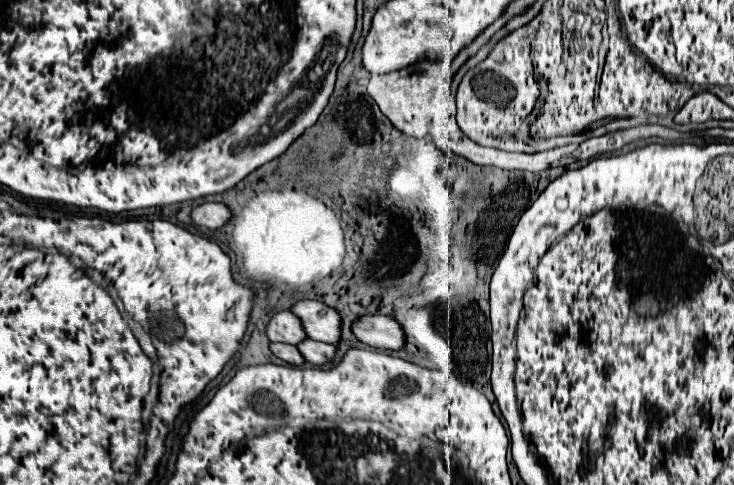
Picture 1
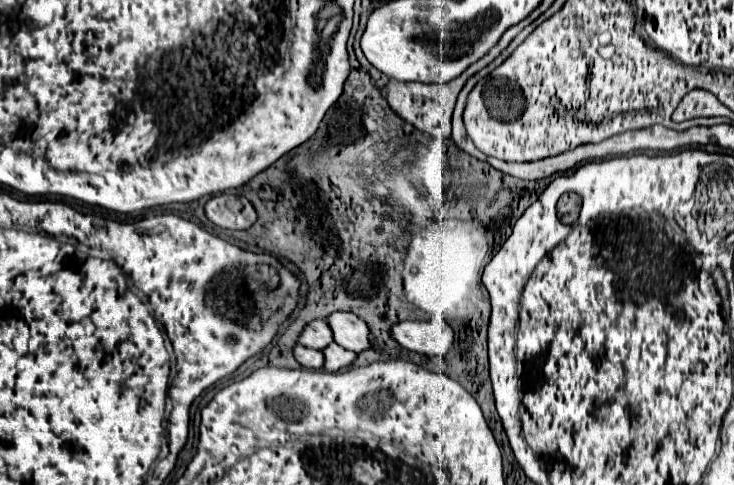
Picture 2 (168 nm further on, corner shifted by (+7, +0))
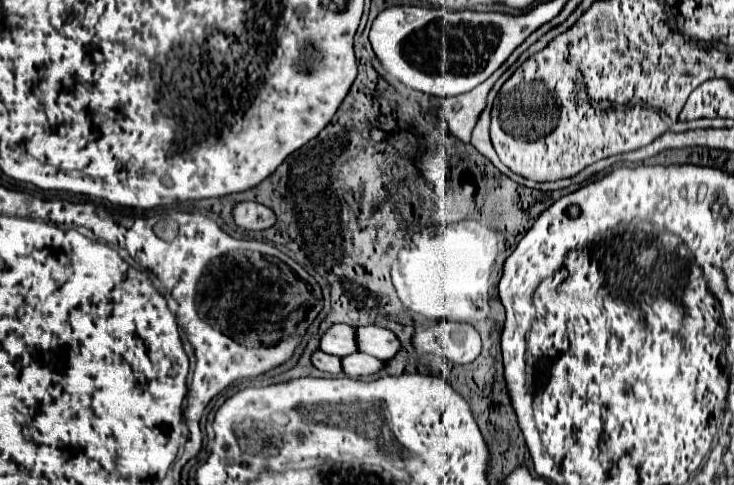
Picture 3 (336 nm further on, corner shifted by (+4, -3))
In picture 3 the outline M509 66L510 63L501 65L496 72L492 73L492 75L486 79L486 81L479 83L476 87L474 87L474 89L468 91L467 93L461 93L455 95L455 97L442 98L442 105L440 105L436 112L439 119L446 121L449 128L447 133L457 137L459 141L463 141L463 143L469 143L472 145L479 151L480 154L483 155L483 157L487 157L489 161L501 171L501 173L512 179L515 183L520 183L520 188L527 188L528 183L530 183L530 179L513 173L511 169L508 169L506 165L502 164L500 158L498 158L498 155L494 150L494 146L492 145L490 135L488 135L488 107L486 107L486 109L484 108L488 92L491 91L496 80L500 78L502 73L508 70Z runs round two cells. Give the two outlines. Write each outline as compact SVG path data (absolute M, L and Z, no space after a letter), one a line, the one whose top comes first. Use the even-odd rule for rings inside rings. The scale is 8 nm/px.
M505 63L492 73L486 81L479 83L467 93L455 97L442 98L439 109L436 111L439 119L446 121L449 130L447 133L457 137L463 143L469 143L472 128L475 128L480 112L485 109L487 94L502 73L508 70L510 63Z
M488 107L480 112L480 116L478 116L475 128L472 128L469 144L476 148L476 150L478 150L483 157L487 157L489 161L501 171L501 173L512 179L512 181L515 183L520 183L520 188L528 187L530 179L513 173L511 169L508 169L506 165L502 164L500 158L498 158L498 155L494 150L494 146L492 145L490 135L488 135Z

